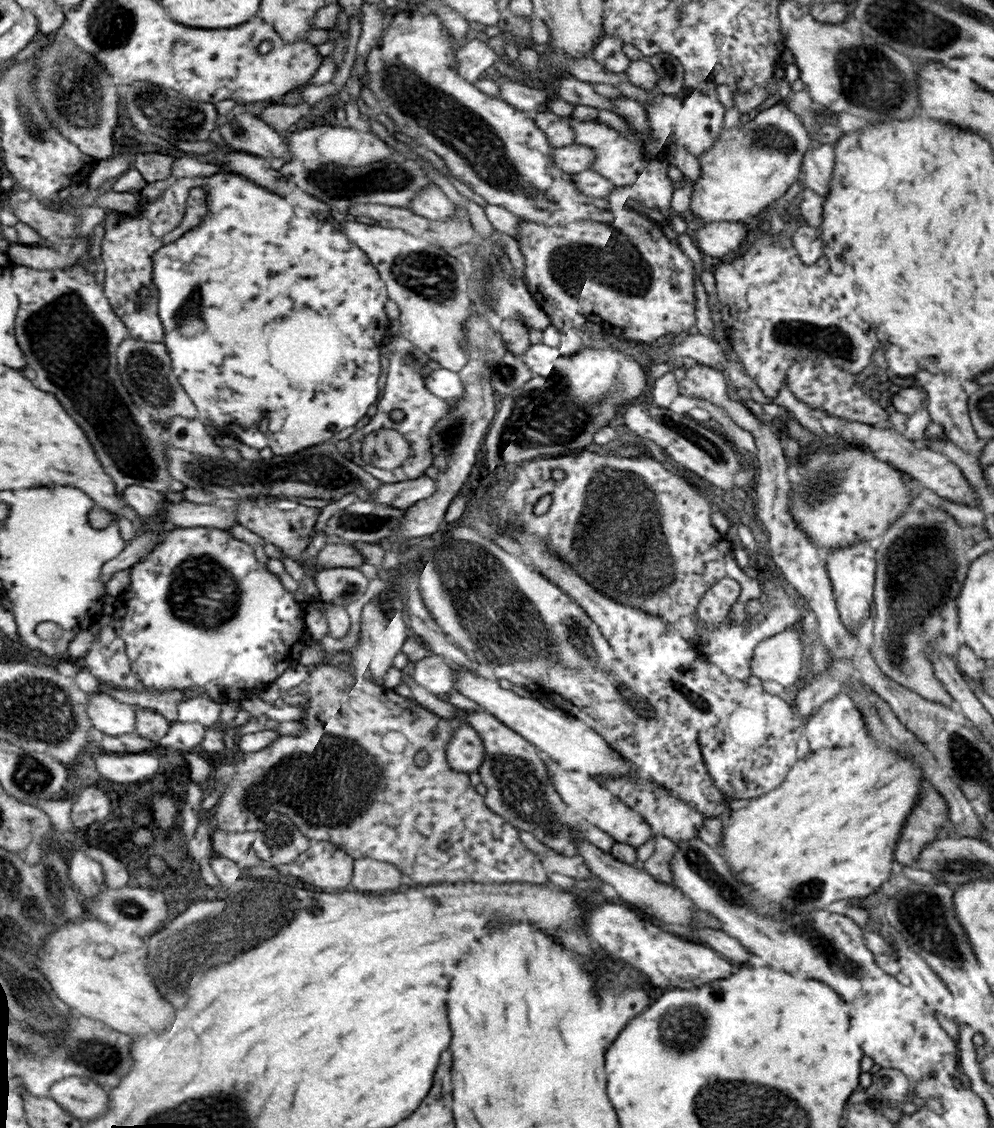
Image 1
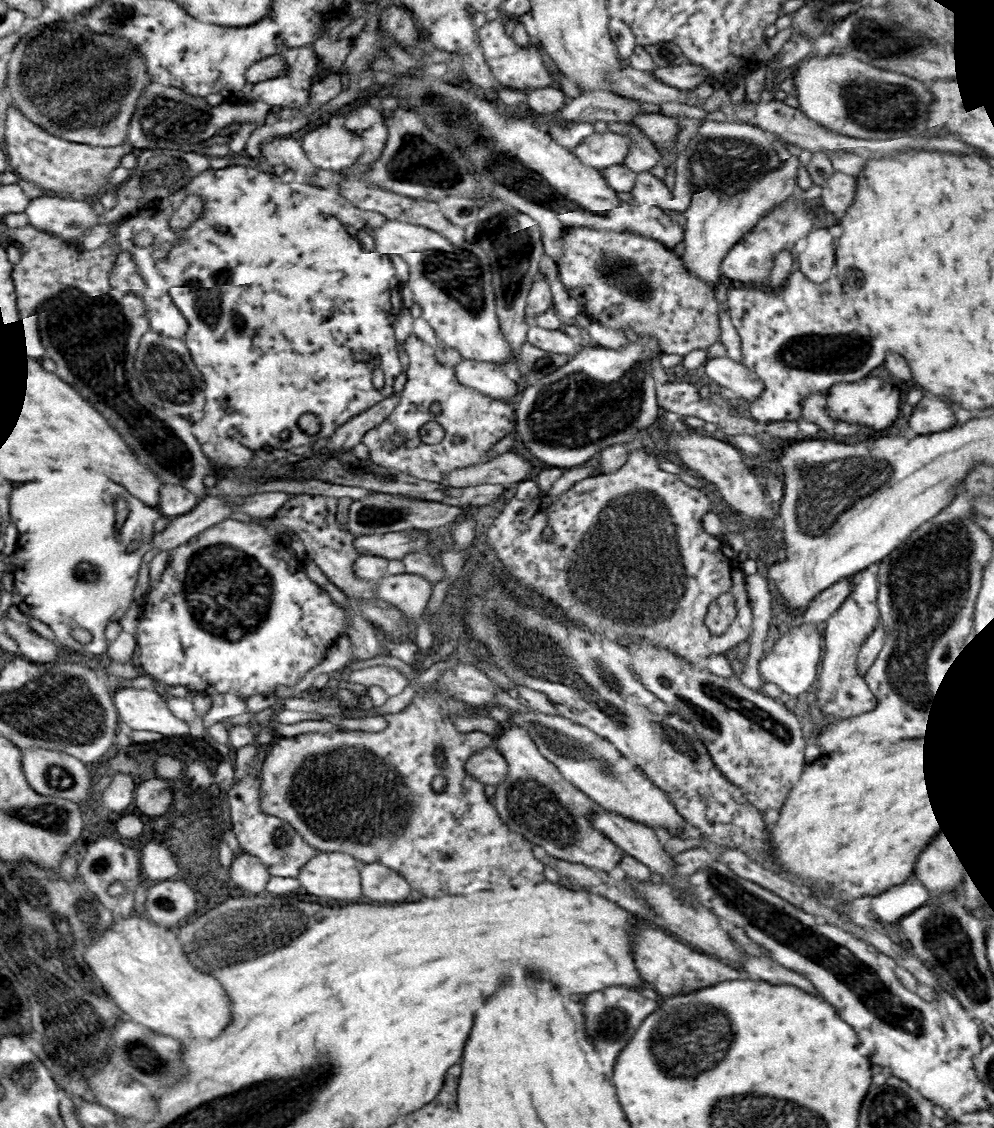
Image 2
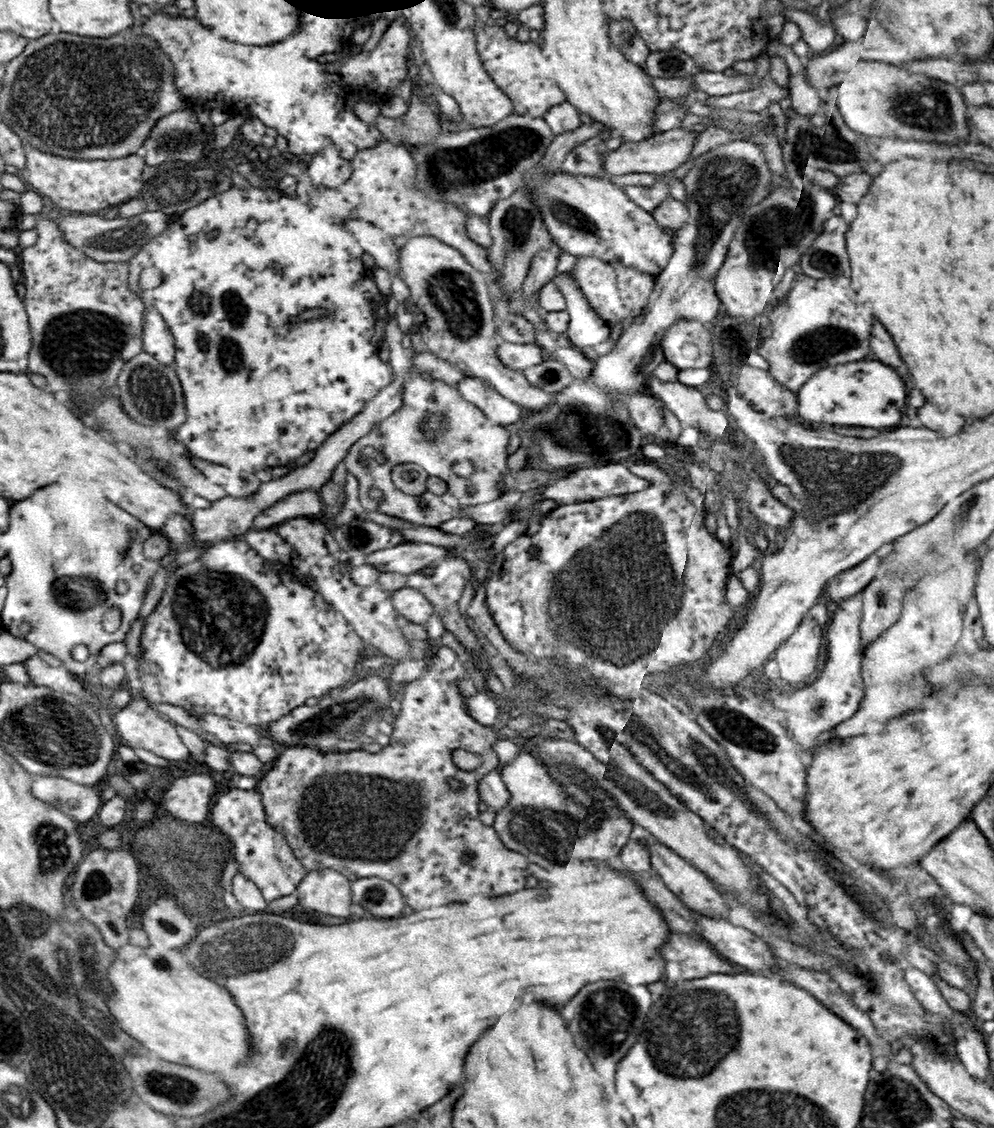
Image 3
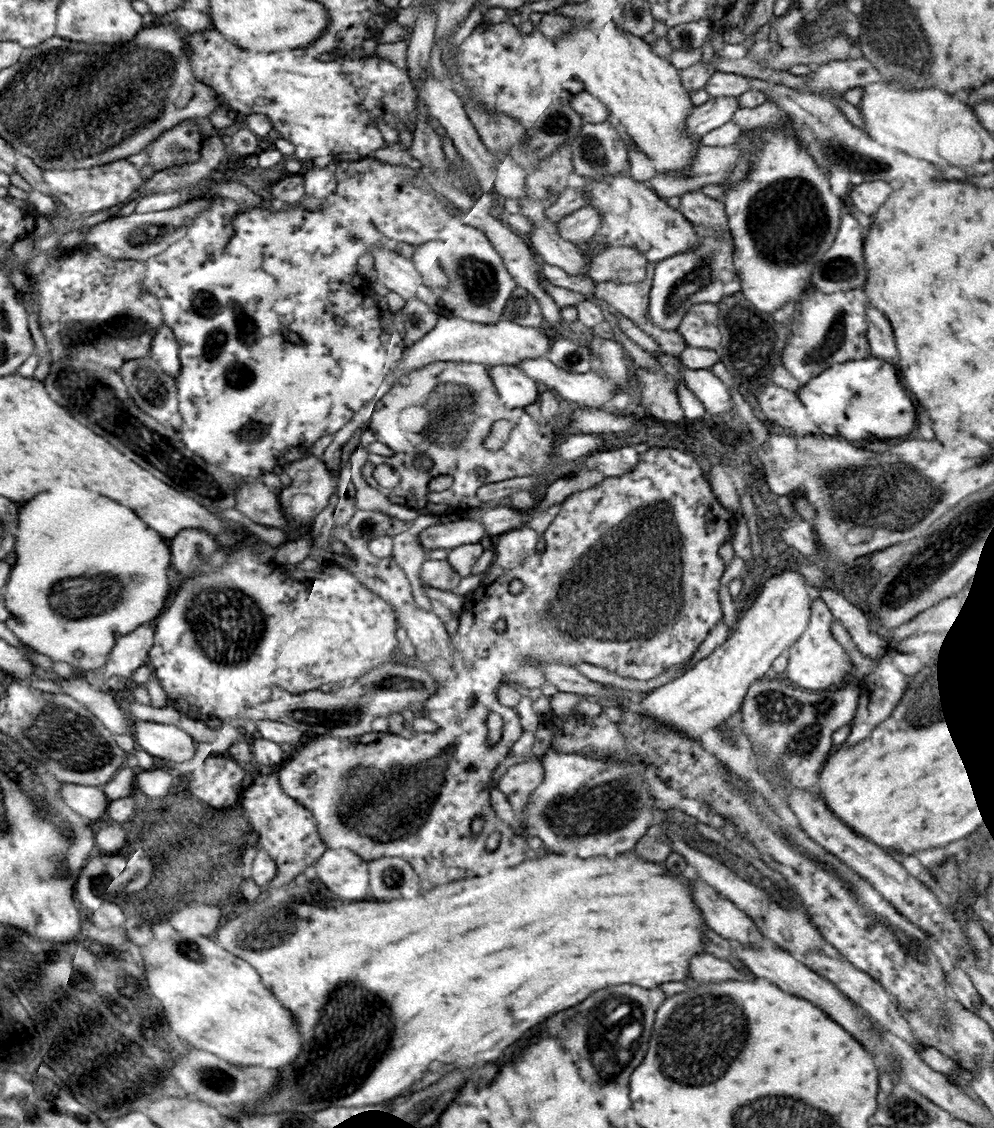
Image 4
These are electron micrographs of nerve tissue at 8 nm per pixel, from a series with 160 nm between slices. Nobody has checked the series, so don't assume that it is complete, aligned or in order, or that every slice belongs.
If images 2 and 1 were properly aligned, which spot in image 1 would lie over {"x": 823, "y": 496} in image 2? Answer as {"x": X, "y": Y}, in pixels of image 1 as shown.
{"x": 820, "y": 487}

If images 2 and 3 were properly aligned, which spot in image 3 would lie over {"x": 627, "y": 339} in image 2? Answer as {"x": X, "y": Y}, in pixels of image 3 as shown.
{"x": 614, "y": 353}

